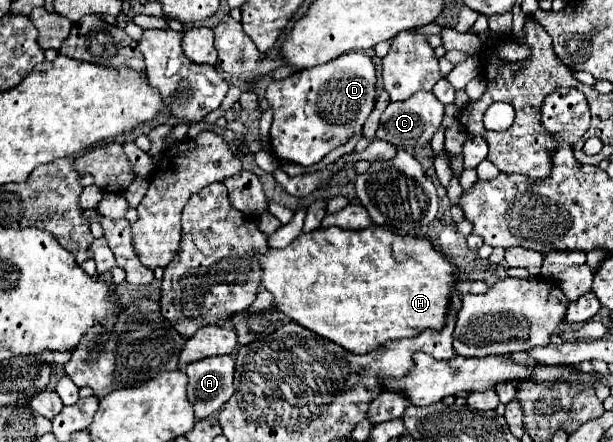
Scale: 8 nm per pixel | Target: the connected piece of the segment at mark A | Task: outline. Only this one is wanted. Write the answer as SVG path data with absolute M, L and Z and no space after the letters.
M207 357L205 361L197 361L181 367L189 377L189 401L195 405L195 417L203 419L211 413L219 411L225 401L233 395L233 373L235 373L235 357Z

